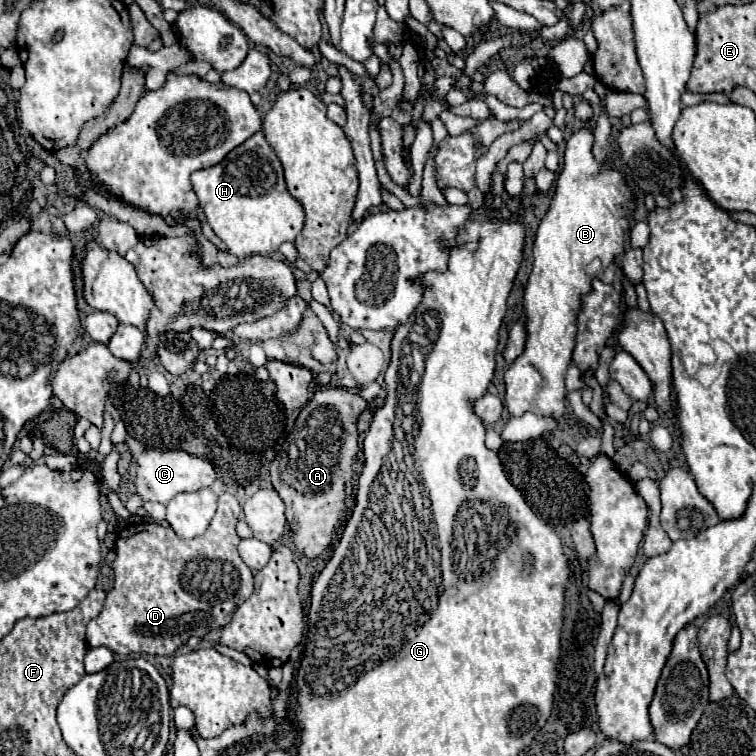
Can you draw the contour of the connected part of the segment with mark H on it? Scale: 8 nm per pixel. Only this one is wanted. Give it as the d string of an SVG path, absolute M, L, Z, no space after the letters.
M261 131L235 147L221 163L195 171L191 183L213 233L237 259L255 253L273 255L285 241L295 241L303 229L303 207L289 195L281 161Z

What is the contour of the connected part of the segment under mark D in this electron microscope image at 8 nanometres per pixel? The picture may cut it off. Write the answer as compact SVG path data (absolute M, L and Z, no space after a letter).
M231 493L219 495L217 513L207 527L207 531L193 539L181 539L171 527L155 525L155 523L137 523L133 527L133 535L125 529L121 531L115 551L117 559L113 561L115 585L107 591L107 599L103 611L87 625L87 643L89 647L107 647L113 653L129 655L129 653L151 653L151 655L173 655L189 637L205 637L207 633L225 627L245 599L253 593L253 573L243 563L237 553L239 535L235 531L239 521L241 505Z

